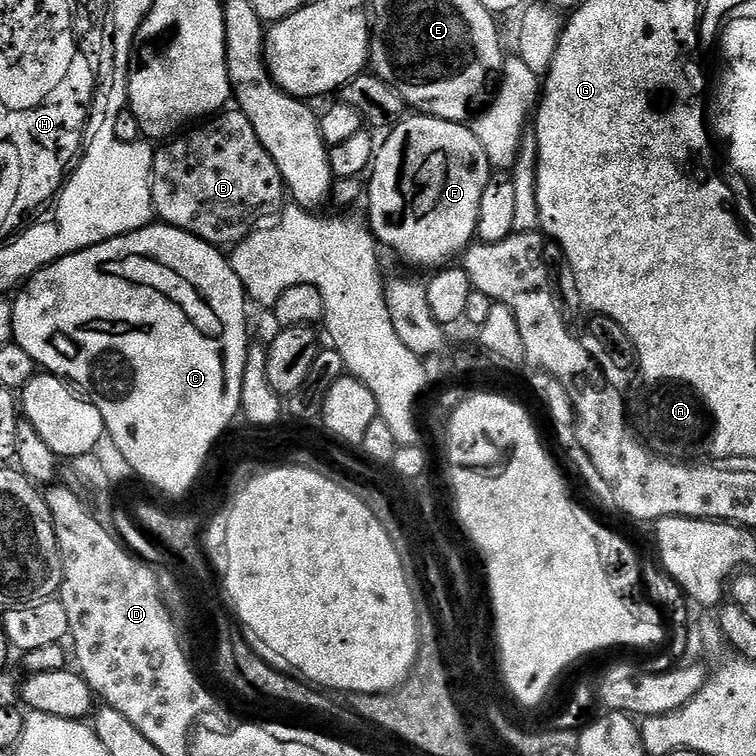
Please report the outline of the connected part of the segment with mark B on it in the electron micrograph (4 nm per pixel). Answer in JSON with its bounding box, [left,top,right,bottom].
[152,110,285,244]

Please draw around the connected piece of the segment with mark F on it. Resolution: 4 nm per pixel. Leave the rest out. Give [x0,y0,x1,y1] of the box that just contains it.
[366,114,494,269]

